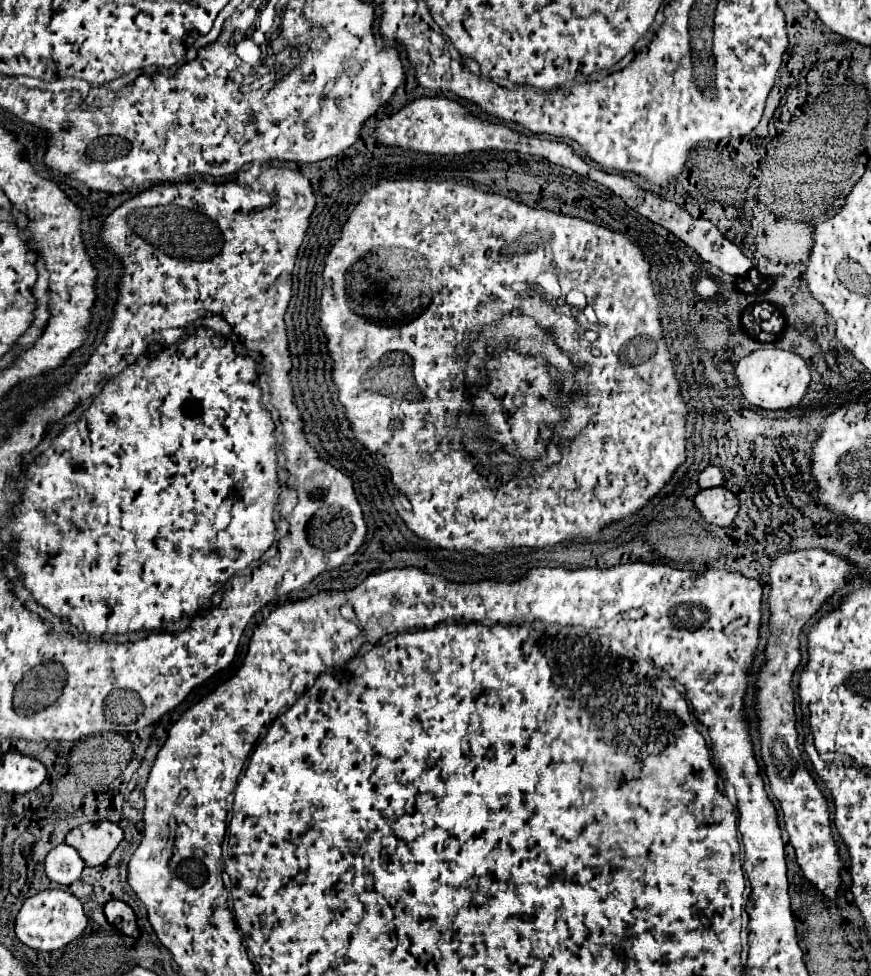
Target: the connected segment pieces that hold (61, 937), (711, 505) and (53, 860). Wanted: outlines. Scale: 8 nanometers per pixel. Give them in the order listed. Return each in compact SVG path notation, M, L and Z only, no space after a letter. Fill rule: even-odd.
M56 888L56 890L40 892L22 904L16 918L16 936L20 942L24 942L34 950L52 952L64 948L68 942L78 938L86 926L88 926L88 918L84 914L82 902L72 892Z
M722 486L700 490L694 498L694 504L704 520L714 526L730 526L740 510L738 496Z
M60 844L54 850L50 850L50 854L46 856L44 868L50 880L56 880L58 884L68 886L80 878L84 870L84 860L72 846Z

